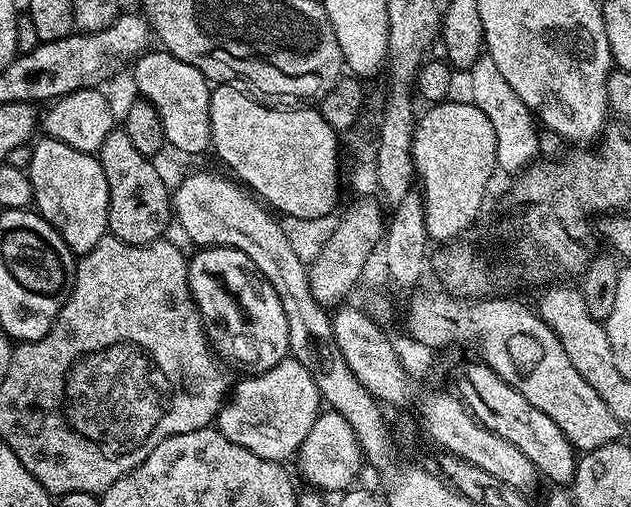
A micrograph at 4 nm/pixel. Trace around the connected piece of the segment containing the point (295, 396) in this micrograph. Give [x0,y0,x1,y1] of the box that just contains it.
[216,356,323,463]

